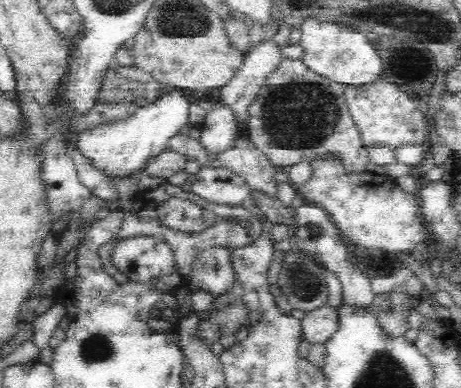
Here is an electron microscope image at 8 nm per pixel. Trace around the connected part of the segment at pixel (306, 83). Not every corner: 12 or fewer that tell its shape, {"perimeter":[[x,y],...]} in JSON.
{"perimeter":[[283,57],[249,106],[247,133],[278,169],[369,155],[344,85]]}

